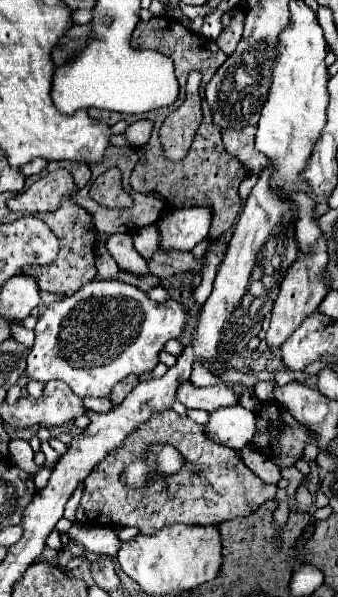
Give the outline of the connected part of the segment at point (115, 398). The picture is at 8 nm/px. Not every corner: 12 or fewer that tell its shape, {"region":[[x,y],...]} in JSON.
{"region":[[126,376],[112,388],[108,398],[118,404],[138,384],[138,376]]}

